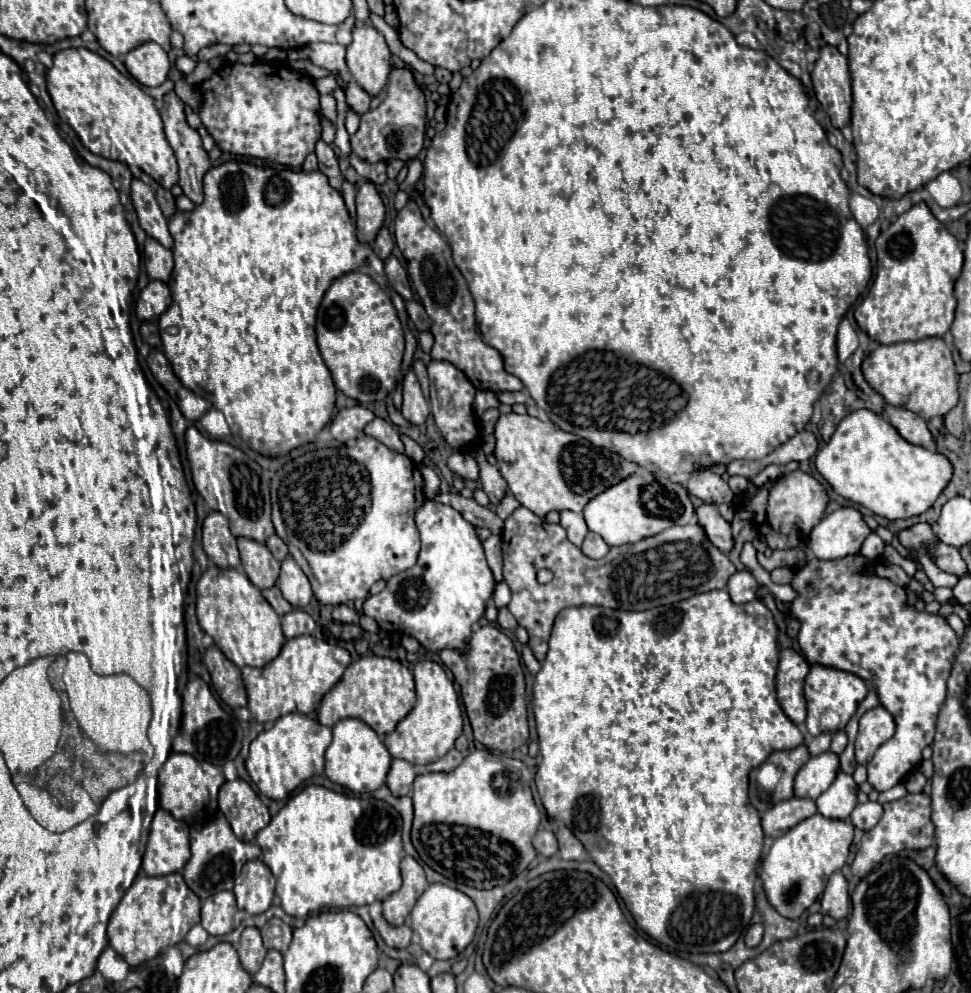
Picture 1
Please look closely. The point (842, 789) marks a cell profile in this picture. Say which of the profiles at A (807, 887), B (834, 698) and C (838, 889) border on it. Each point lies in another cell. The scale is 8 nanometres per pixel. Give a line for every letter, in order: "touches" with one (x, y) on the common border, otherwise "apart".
A: touches (831, 817)
B: apart
C: apart

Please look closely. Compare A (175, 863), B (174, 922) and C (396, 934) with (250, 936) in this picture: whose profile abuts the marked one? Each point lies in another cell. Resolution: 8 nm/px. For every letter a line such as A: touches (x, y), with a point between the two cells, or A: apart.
A: apart
B: apart
C: apart

